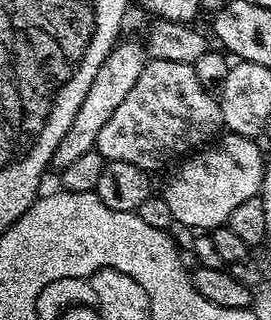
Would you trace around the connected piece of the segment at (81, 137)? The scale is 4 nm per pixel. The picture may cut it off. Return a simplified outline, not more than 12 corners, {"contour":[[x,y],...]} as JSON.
{"contour":[[117,41],[51,163],[94,149],[98,132],[134,88],[146,61],[139,41]]}

